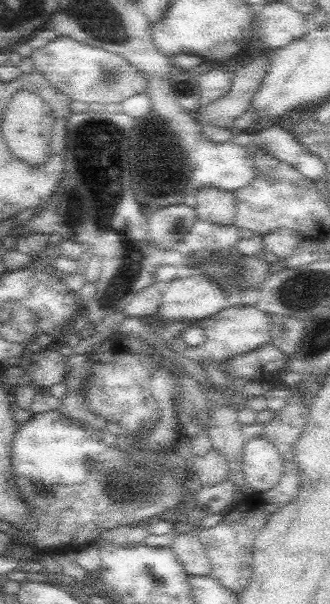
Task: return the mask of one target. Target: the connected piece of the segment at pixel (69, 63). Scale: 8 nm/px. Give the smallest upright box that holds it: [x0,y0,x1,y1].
[31,37,148,104]

